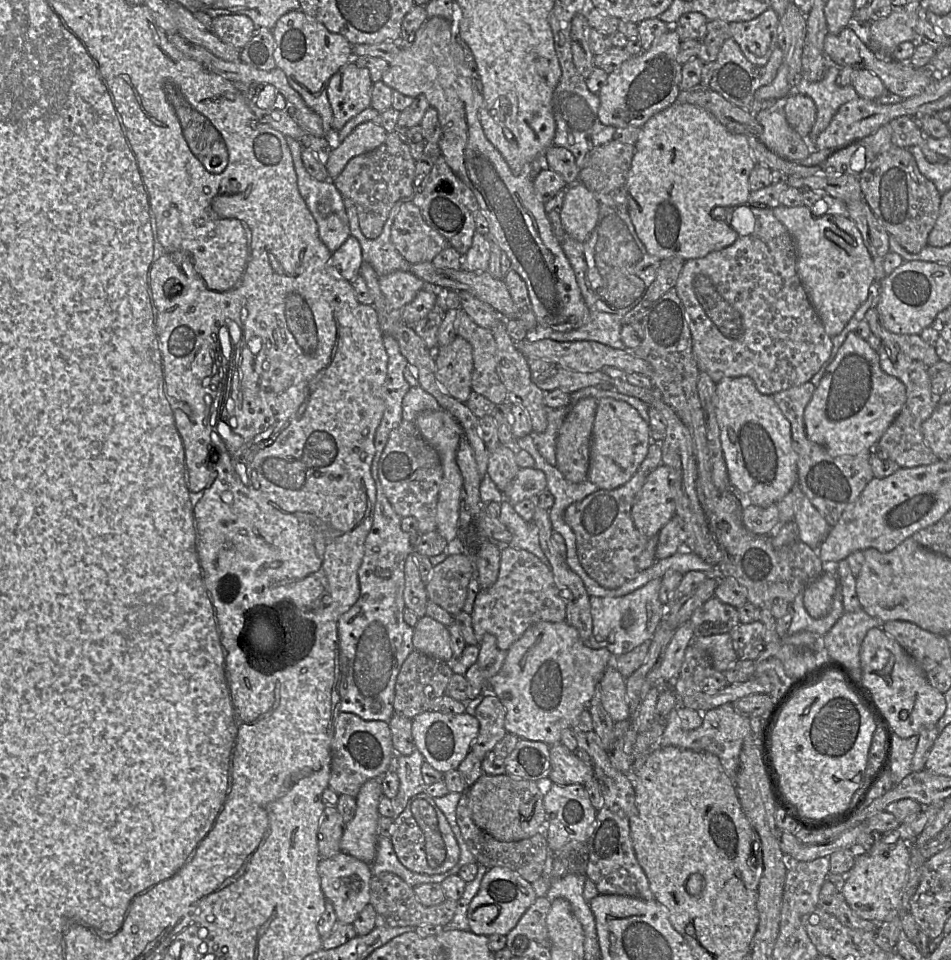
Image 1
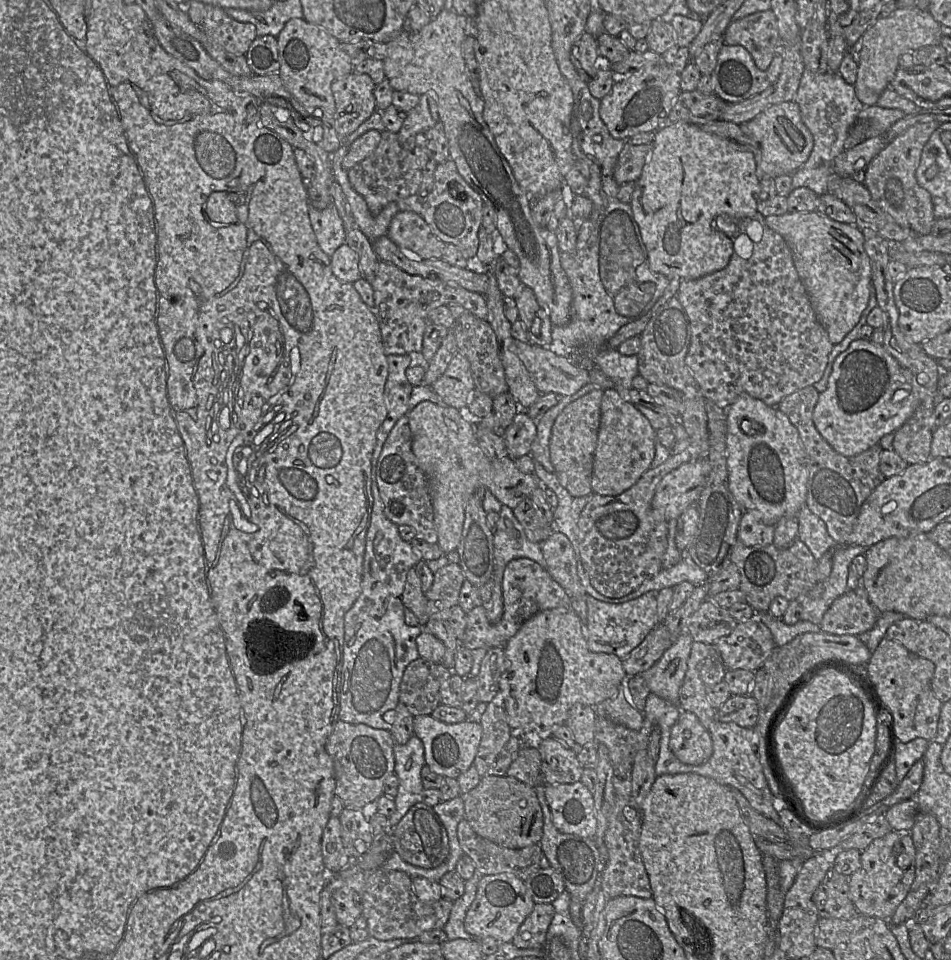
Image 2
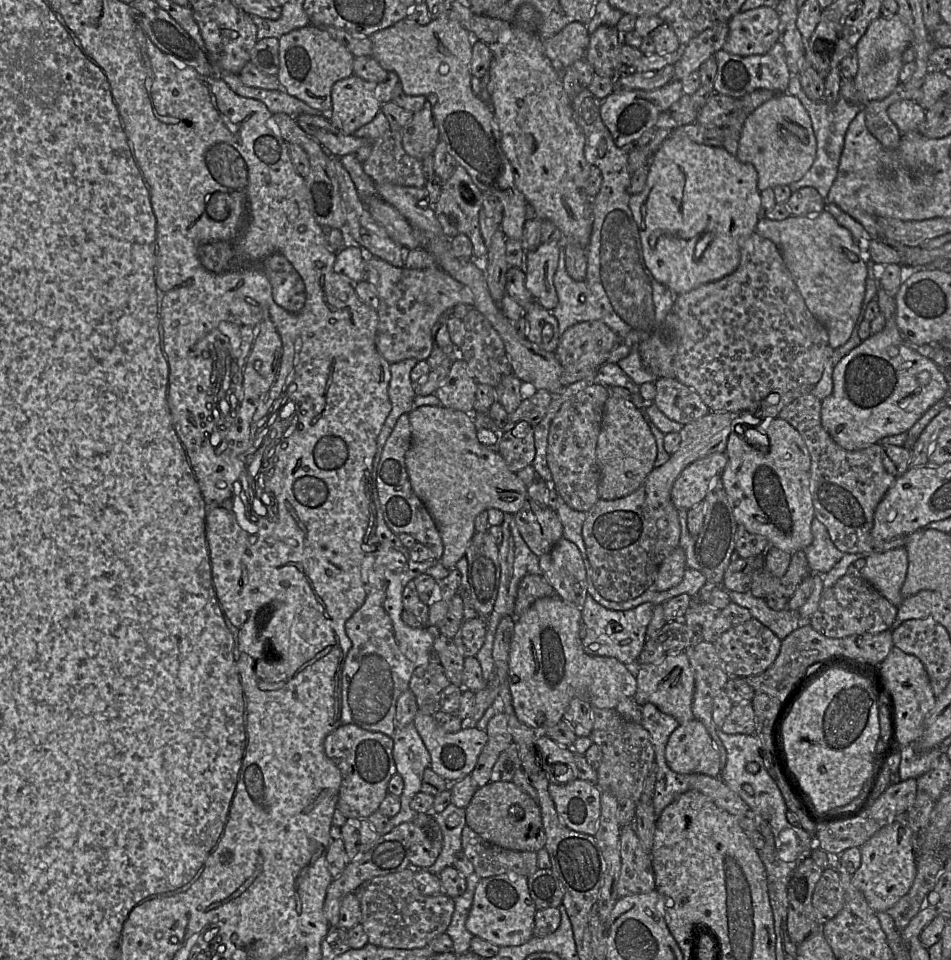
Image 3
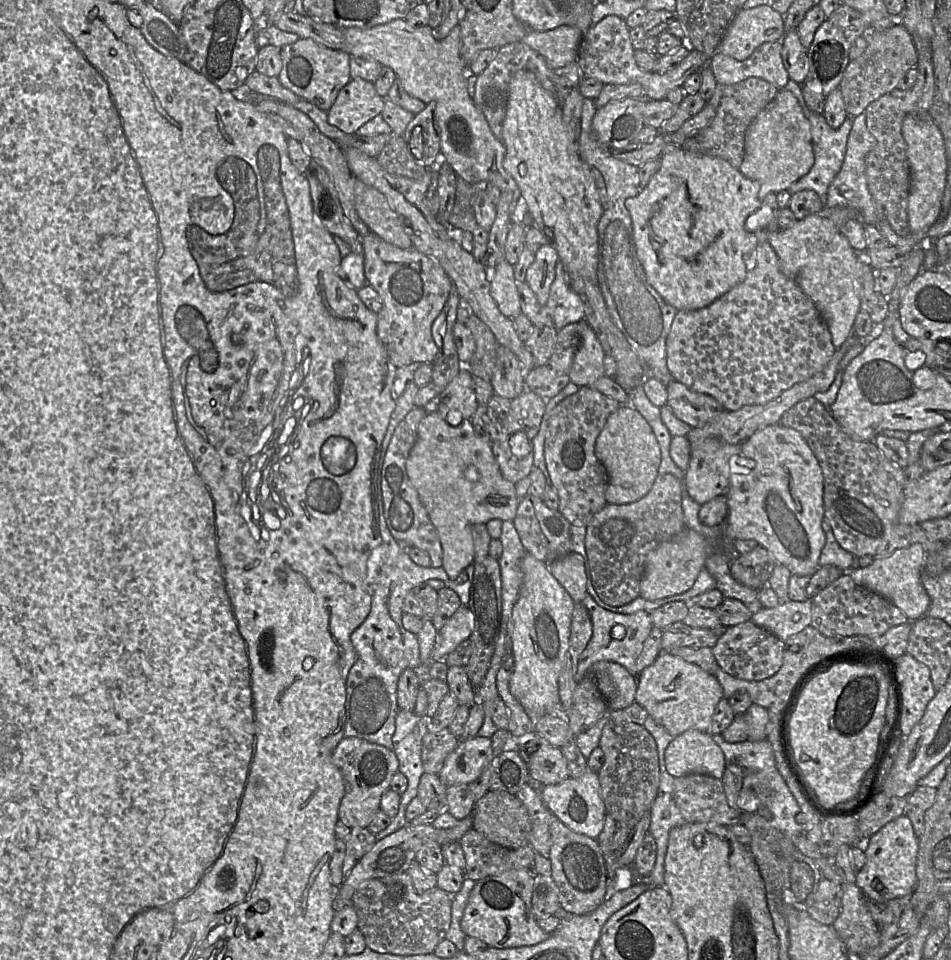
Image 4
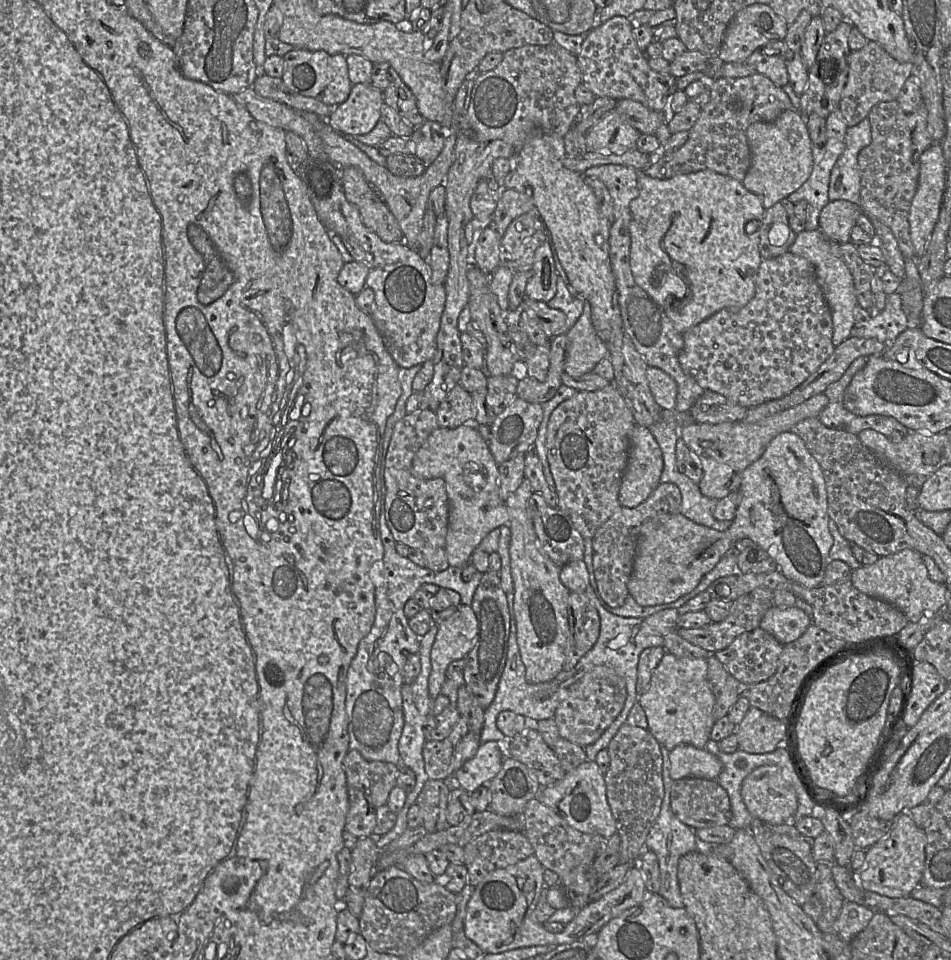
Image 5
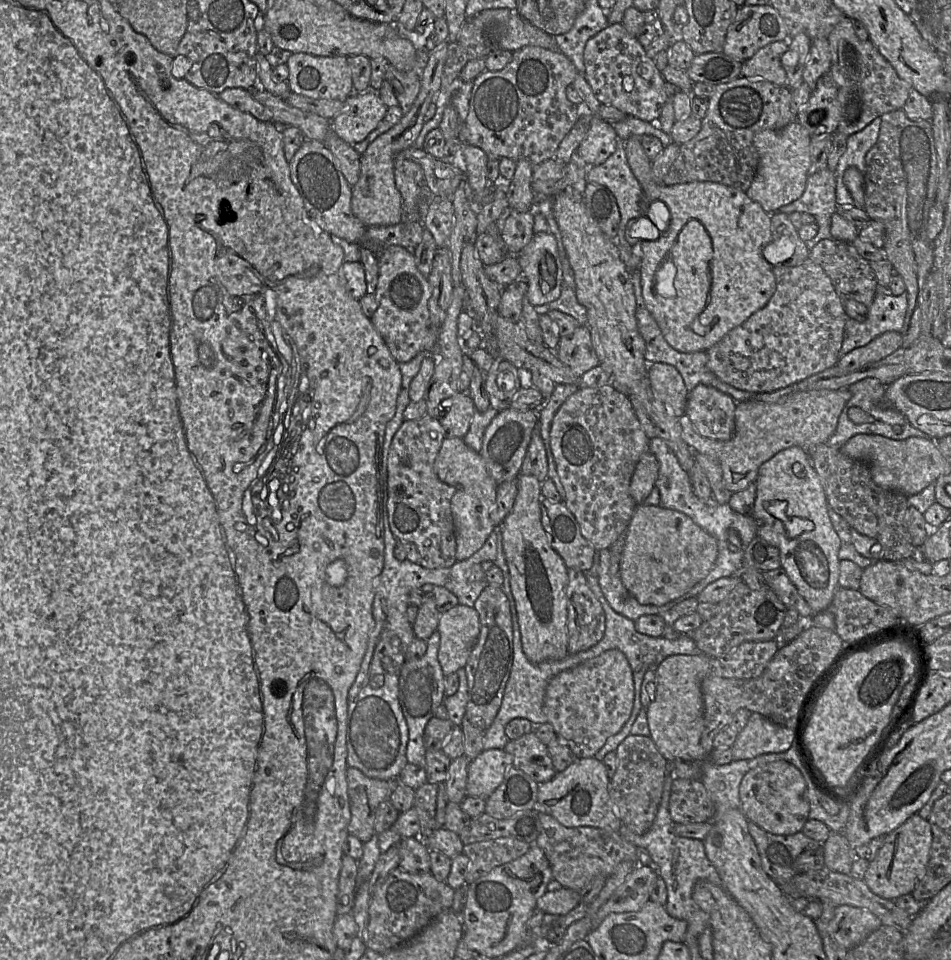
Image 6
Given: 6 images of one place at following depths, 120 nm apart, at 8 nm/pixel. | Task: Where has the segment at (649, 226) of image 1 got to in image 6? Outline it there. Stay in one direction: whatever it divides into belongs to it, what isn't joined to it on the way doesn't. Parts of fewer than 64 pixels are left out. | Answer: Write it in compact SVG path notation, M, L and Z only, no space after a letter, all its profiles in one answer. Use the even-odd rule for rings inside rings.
M633 136L625 140L624 149L630 169L641 186L648 206L651 202L660 200L665 203L669 210L669 219L665 231L662 232L660 230L659 236L654 240L642 240L639 242L639 274L645 305L658 324L665 340L671 347L684 353L706 352L719 342L729 331L743 324L752 314L763 308L776 290L773 266L763 255L764 248L771 243L771 216L762 209L760 204L751 200L745 192L724 184L707 181L696 181L672 186L658 184L653 179L651 171L652 161L646 156L640 138Z

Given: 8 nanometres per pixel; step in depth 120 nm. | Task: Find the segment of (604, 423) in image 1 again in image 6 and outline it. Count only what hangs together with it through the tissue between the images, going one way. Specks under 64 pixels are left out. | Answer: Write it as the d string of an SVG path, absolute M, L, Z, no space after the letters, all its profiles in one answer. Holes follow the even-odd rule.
M649 450L639 459L631 478L629 492L637 505L642 505L658 479L659 462Z

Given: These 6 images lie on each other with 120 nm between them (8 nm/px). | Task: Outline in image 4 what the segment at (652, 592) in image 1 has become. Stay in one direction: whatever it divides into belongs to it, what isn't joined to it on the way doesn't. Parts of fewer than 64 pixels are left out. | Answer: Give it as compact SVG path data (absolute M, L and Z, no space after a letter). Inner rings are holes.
M587 594L581 603L589 612L592 622L592 636L579 656L575 673L576 683L580 682L584 677L591 676L591 667L599 661L618 663L625 667L630 674L637 677L636 661L642 651L643 643L649 636L653 627L650 613L644 610L637 611L633 614L612 612L600 607L590 594ZM617 624L620 624L625 628L625 635L622 639L614 639L611 636L611 629Z

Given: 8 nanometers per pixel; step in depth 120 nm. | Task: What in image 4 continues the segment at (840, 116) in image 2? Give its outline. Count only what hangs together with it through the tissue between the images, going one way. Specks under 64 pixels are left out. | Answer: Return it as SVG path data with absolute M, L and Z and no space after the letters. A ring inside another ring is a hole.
M790 79L788 84L782 90L790 91L795 95L803 109L804 115L810 122L812 148L815 159L811 170L805 176L793 183L787 190L789 190L792 195L803 190L813 190L818 194L822 203L826 206L828 188L833 179L839 173L844 161L847 141L852 128L853 118L848 116L839 128L833 129L827 124L823 114L817 114L808 108L803 97L801 84Z

